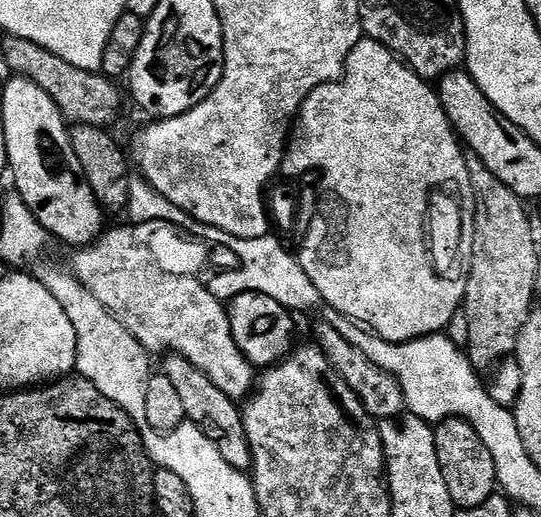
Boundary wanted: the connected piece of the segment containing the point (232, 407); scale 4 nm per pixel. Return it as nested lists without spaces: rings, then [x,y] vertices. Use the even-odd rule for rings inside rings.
[[[169,353],[165,358],[168,359],[162,366],[162,373],[173,382],[174,389],[178,391],[182,405],[186,407],[187,421],[202,428],[202,432],[212,441],[214,448],[218,448],[219,454],[230,460],[234,468],[251,471],[250,444],[246,440],[244,417],[237,399],[226,396],[226,392],[222,392],[222,388],[218,388],[218,384],[214,384],[214,380],[210,380],[206,372],[194,368],[194,364],[190,364],[190,360],[186,360],[181,354]]]

